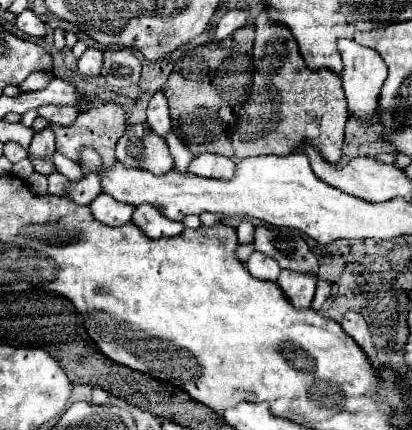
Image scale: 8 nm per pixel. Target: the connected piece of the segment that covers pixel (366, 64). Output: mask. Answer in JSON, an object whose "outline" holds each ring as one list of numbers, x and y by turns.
{"outline":[[342,39,338,43,340,47,340,53,342,53,342,61,344,61,344,71,342,71,342,89,344,89,344,97,346,97,346,103,348,103,348,113,350,117,366,123,366,125,372,125,374,121,374,115,378,111,378,95,380,95,380,87,388,75,388,69,382,61,382,57,368,49,368,47,362,47,358,45,356,41,352,39]]}

